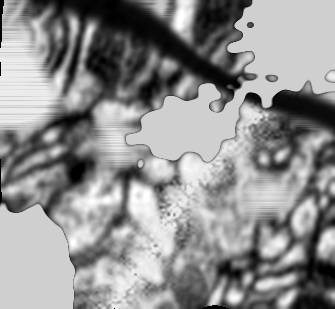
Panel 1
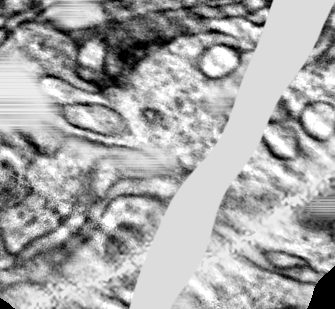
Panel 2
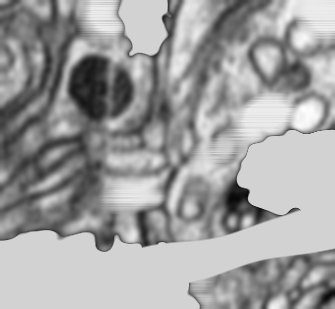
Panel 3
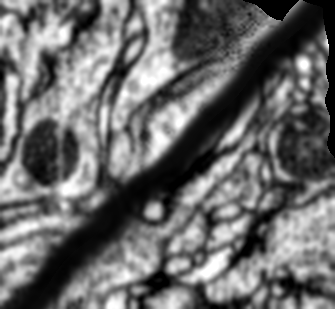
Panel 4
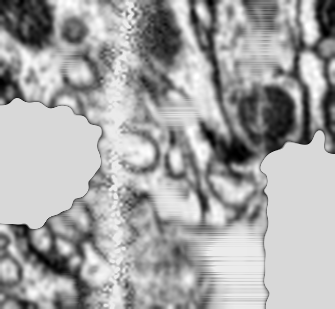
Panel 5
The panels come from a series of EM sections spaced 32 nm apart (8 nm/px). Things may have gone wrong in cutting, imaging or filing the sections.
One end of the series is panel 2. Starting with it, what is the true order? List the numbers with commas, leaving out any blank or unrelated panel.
2, 4, 3, 1, 5

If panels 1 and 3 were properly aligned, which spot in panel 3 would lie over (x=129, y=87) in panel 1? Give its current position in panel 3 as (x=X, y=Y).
(x=116, y=120)

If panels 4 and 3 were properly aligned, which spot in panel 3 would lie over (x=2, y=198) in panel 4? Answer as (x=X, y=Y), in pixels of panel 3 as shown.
(x=51, y=132)

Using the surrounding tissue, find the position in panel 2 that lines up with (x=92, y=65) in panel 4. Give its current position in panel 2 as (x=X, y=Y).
(x=252, y=286)

